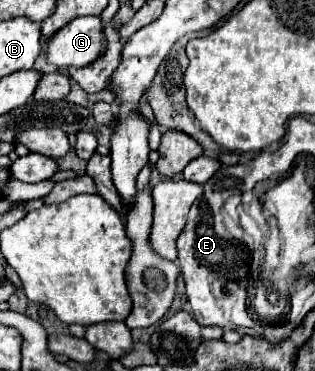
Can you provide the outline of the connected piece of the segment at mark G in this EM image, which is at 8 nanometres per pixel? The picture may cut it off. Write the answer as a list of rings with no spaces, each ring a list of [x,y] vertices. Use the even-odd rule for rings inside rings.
[[[82,16],[74,18],[60,34],[52,36],[52,42],[42,46],[48,54],[48,62],[58,70],[66,70],[70,66],[90,66],[106,54],[106,44],[102,20],[98,16]]]

